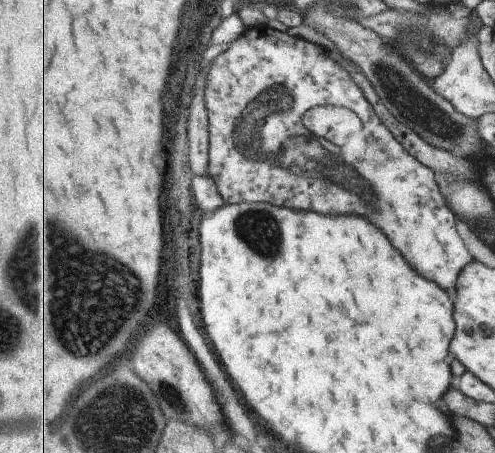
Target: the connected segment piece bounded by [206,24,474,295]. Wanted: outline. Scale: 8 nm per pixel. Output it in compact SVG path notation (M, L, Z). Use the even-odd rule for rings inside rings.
M266 24L257 26L256 28L246 30L246 32L235 42L218 55L213 60L213 66L210 70L208 81L206 84L206 105L209 115L209 130L210 130L210 159L209 170L212 177L216 180L220 193L226 202L244 203L254 202L257 203L273 202L277 206L287 206L287 208L301 208L301 210L317 210L321 214L341 214L341 216L349 216L349 214L357 214L363 218L369 218L372 224L377 228L381 228L387 238L391 240L391 244L401 250L405 258L411 262L411 266L417 266L417 270L421 270L421 274L427 274L427 278L433 278L443 290L454 295L459 284L459 278L464 272L465 268L471 266L474 262L465 240L461 238L459 230L455 230L457 226L457 216L453 214L453 210L447 206L447 200L443 198L439 184L435 180L435 172L431 168L421 163L419 159L412 156L405 148L404 144L397 140L396 135L384 124L384 120L377 115L373 104L369 98L365 96L365 90L361 90L361 86L353 80L353 74L343 68L341 64L337 63L322 45L307 41L303 38L292 37L287 32L279 32L273 28L269 28ZM317 106L339 106L353 110L361 120L363 120L364 132L360 137L350 138L345 146L337 146L331 144L329 138L317 138L313 136L305 122L303 122L303 114L309 112L311 108Z

